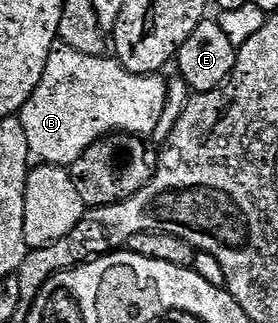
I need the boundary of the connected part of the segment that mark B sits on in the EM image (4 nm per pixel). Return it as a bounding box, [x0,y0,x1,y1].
[19,46,169,166]

